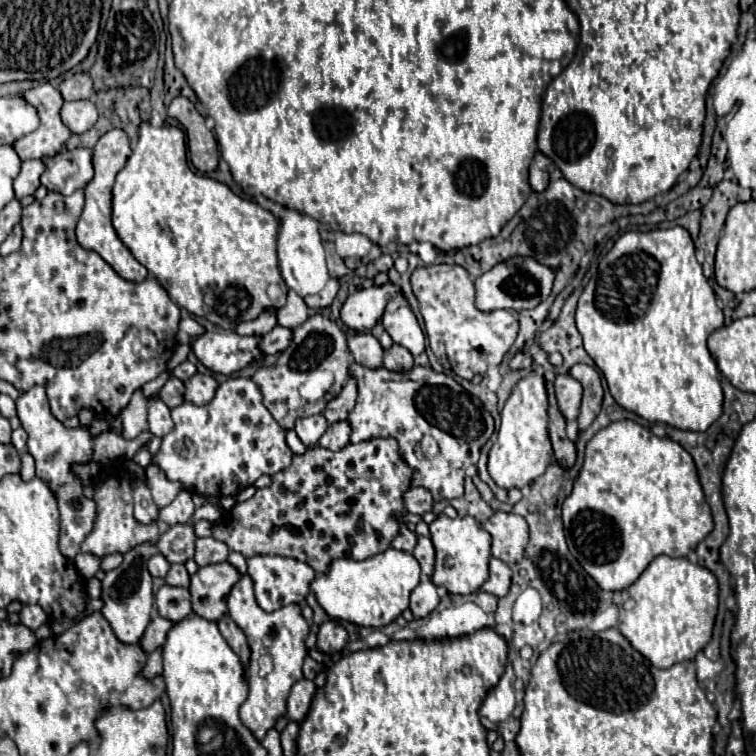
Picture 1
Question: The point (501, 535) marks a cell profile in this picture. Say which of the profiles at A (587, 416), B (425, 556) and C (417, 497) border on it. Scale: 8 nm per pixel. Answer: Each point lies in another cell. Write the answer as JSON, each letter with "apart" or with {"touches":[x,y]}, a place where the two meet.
{"A":"apart","B":"apart","C":"apart"}

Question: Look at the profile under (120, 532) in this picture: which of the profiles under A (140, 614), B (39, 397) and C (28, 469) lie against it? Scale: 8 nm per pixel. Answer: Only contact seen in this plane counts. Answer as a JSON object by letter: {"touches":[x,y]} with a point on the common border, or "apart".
{"A":{"touches":[139,544]},"B":{"touches":[93,524]},"C":"apart"}

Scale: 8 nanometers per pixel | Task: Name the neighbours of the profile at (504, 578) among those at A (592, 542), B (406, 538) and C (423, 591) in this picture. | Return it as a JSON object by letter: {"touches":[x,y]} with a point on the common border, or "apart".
{"A":"apart","B":"apart","C":"apart"}

